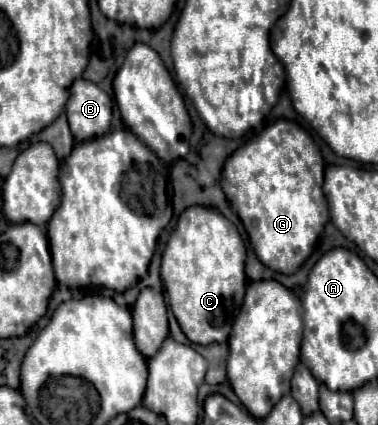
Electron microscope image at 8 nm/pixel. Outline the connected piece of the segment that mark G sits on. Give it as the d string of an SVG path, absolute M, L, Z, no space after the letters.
M277 120L275 124L267 126L259 138L241 146L227 158L221 178L223 192L233 210L239 214L255 254L271 270L293 274L317 246L323 228L329 220L327 200L322 190L324 173L325 162L313 138L299 124L289 120Z

